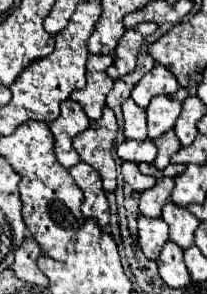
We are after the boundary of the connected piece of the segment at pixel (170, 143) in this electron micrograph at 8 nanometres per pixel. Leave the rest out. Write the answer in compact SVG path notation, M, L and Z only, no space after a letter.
M173 130L165 132L163 136L155 138L153 142L155 142L157 150L159 150L159 152L157 152L157 158L155 158L155 162L153 162L153 166L157 166L159 170L163 170L163 168L169 164L171 154L175 154L175 152L181 148L181 144L179 144L179 140L177 140L177 136L175 136Z

